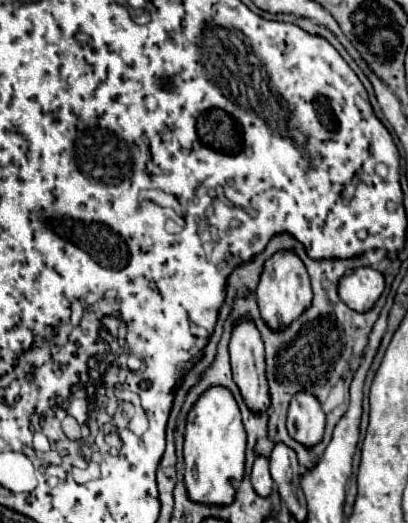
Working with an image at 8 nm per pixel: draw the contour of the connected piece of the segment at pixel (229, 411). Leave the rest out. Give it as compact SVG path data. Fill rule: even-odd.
M213 387L205 391L187 419L185 431L185 487L193 503L201 505L231 505L235 499L235 483L245 475L245 429L241 413L231 391Z

